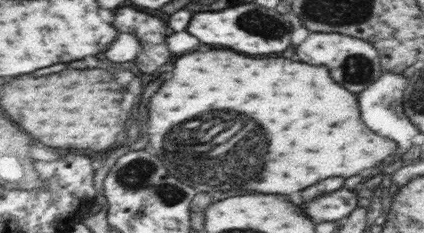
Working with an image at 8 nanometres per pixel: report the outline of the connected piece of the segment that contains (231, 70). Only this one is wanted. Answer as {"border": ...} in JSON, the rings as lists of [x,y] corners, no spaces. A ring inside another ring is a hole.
{"border":[[[207,50],[207,52],[185,54],[185,56],[175,60],[175,64],[171,68],[171,78],[165,84],[161,84],[161,88],[149,98],[147,110],[149,110],[147,138],[155,150],[155,156],[159,156],[163,160],[169,174],[173,174],[177,180],[183,180],[187,186],[201,190],[201,192],[215,192],[215,190],[231,192],[231,190],[235,190],[235,196],[243,196],[249,192],[293,194],[293,192],[299,192],[299,190],[303,190],[319,180],[325,180],[325,178],[333,178],[333,176],[349,178],[349,176],[355,176],[363,170],[369,170],[375,164],[379,164],[381,160],[385,160],[387,156],[391,156],[397,148],[397,144],[393,140],[387,140],[387,138],[373,134],[361,122],[355,94],[351,94],[349,90],[335,84],[325,66],[309,66],[303,62],[291,62],[287,58],[249,58],[249,56],[229,52],[229,50]]]}

